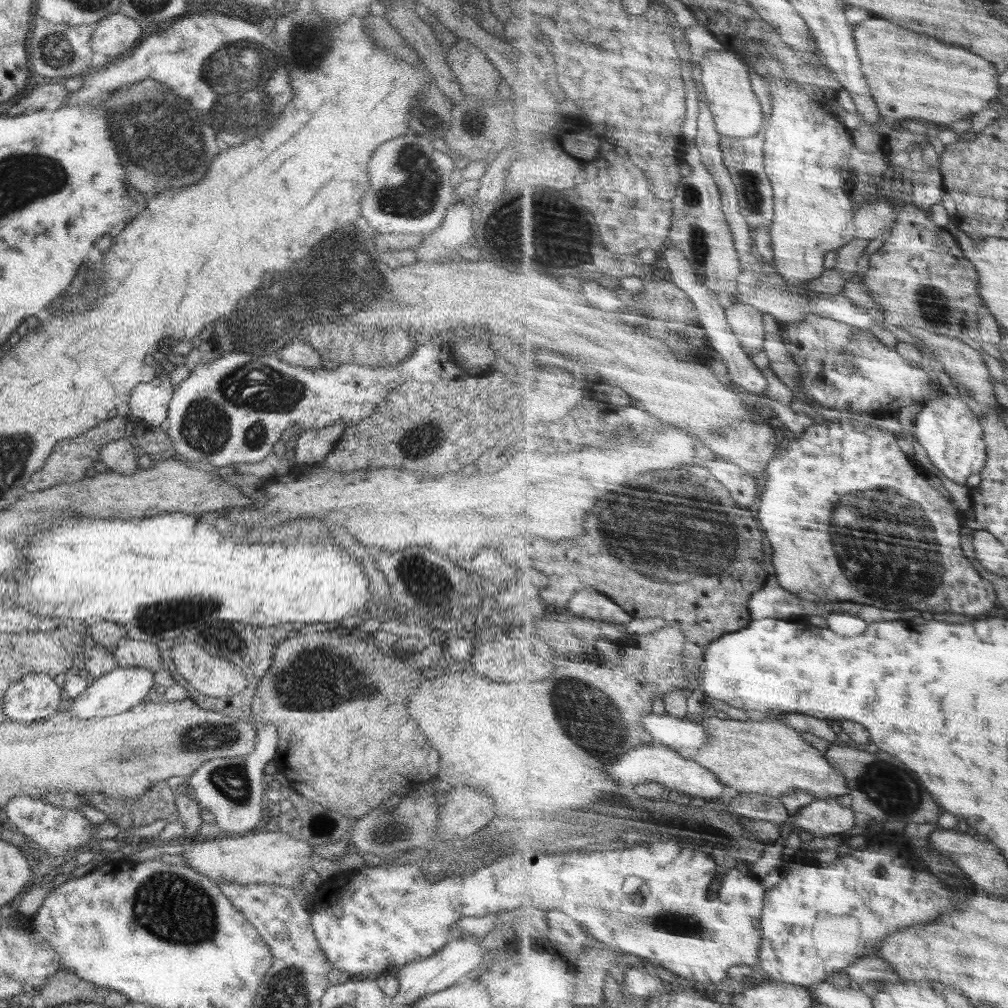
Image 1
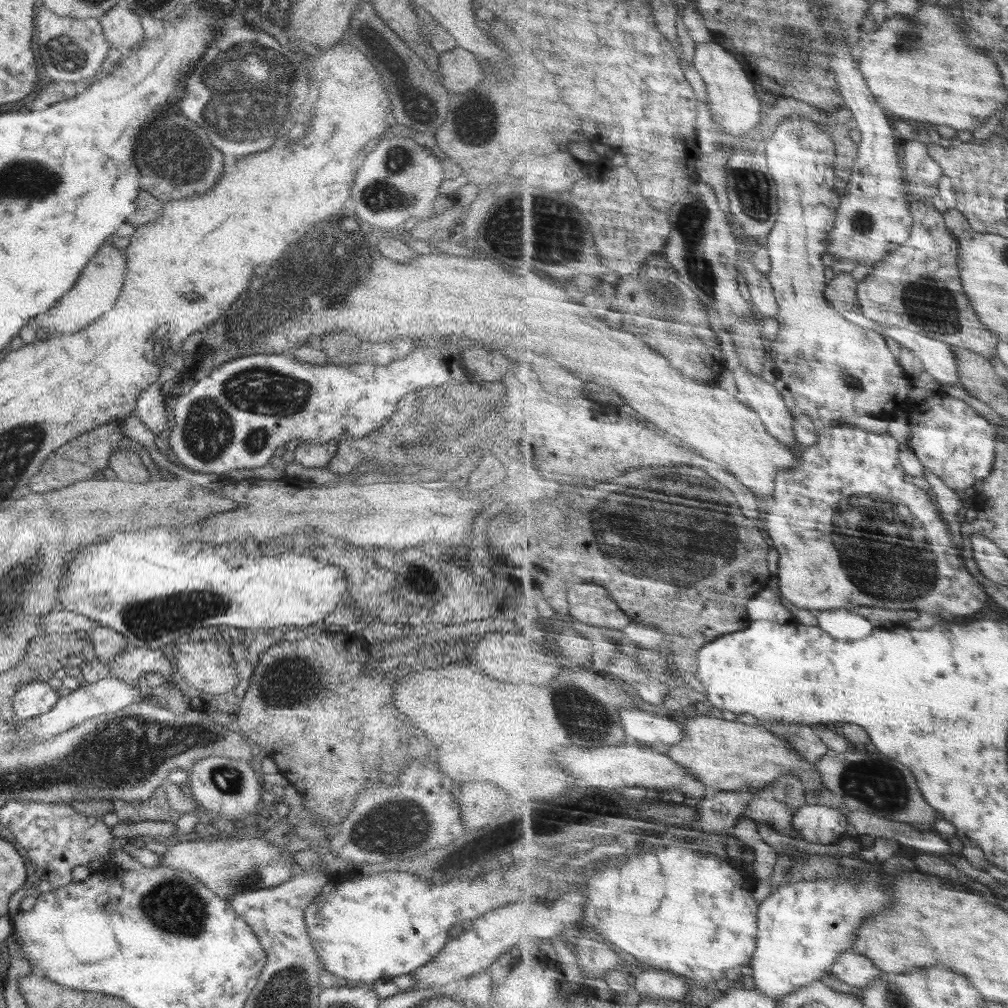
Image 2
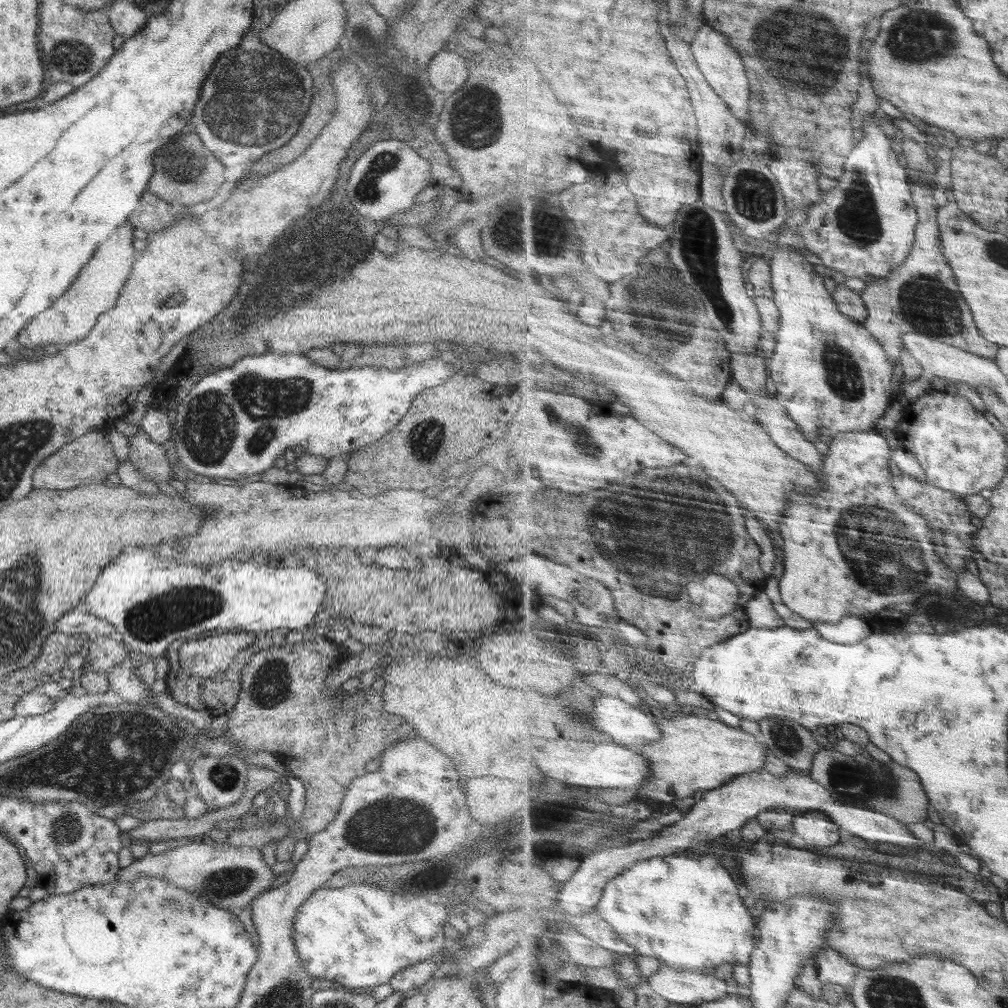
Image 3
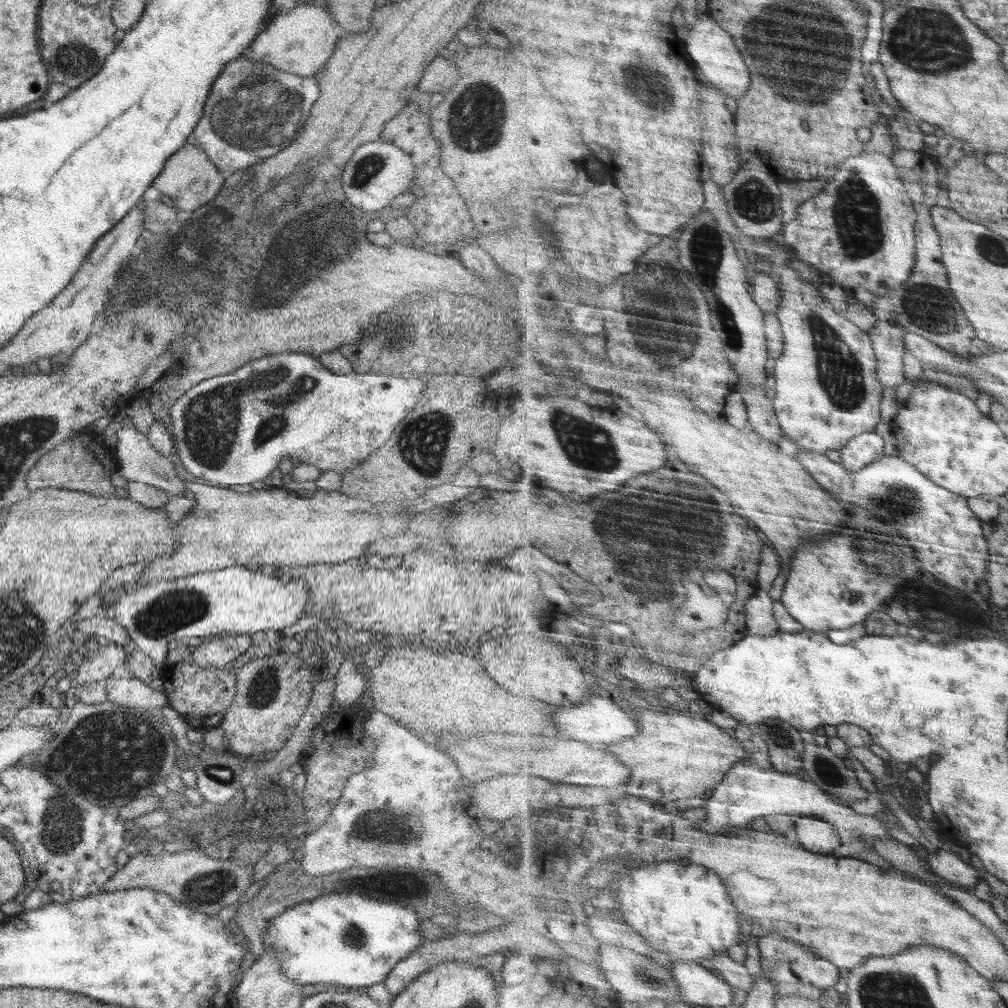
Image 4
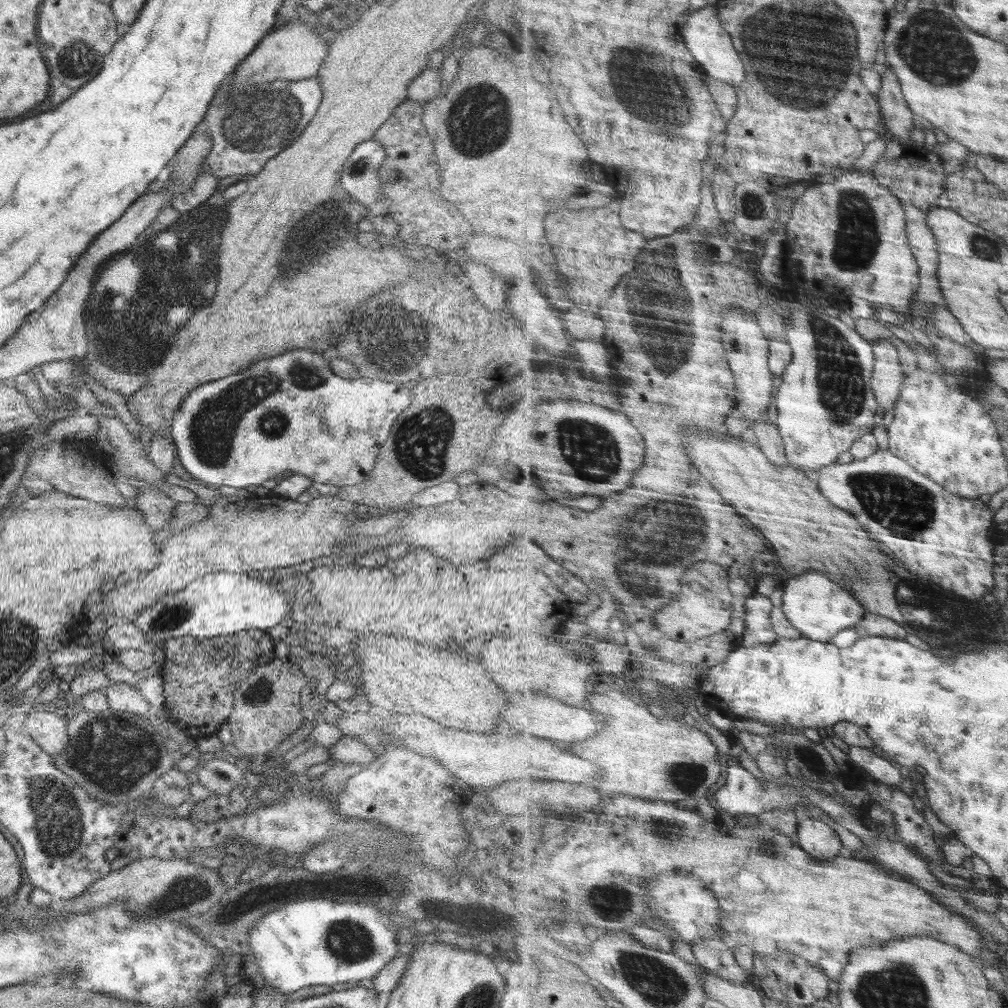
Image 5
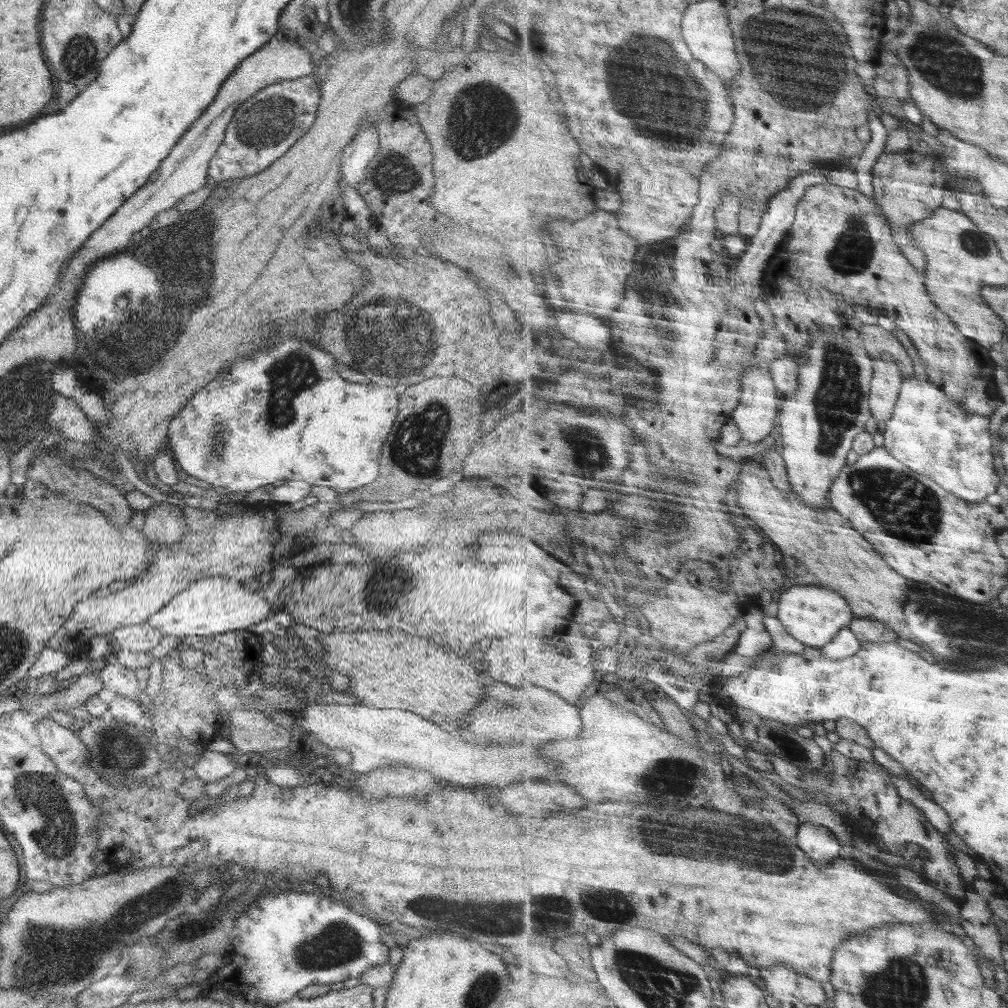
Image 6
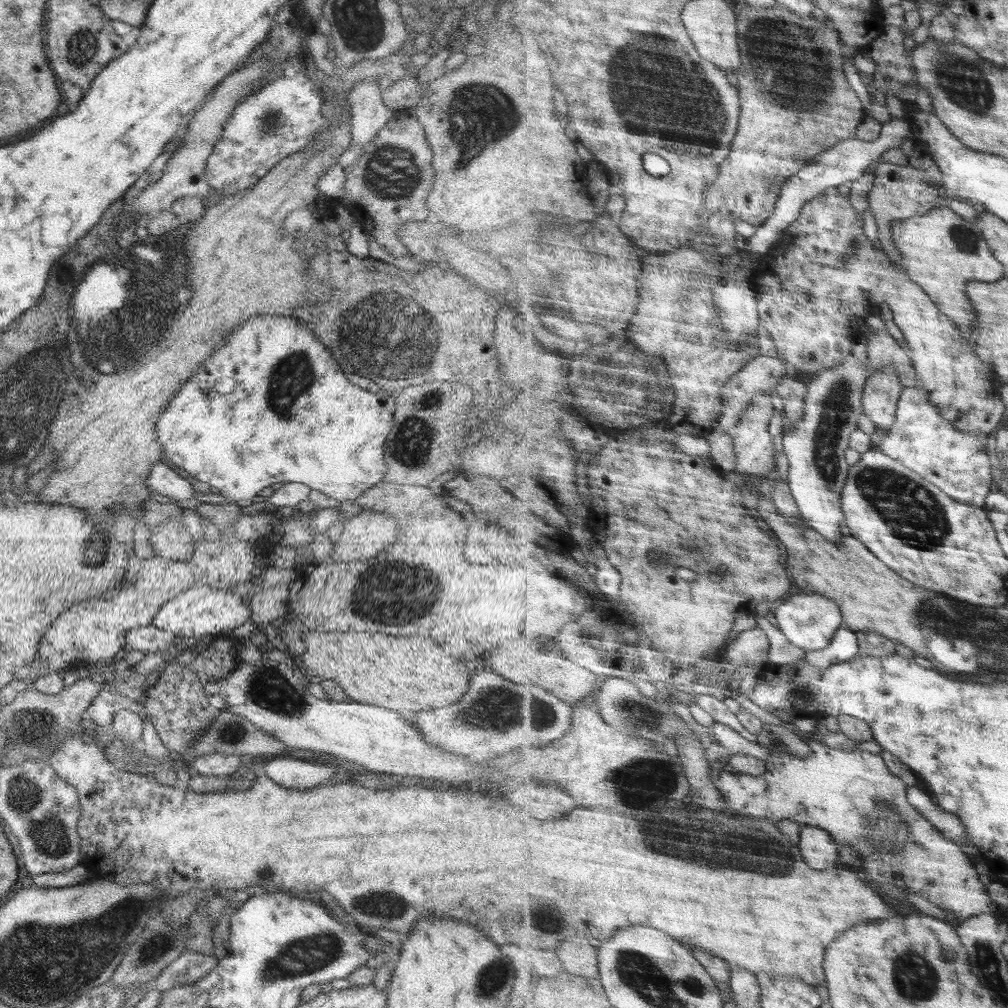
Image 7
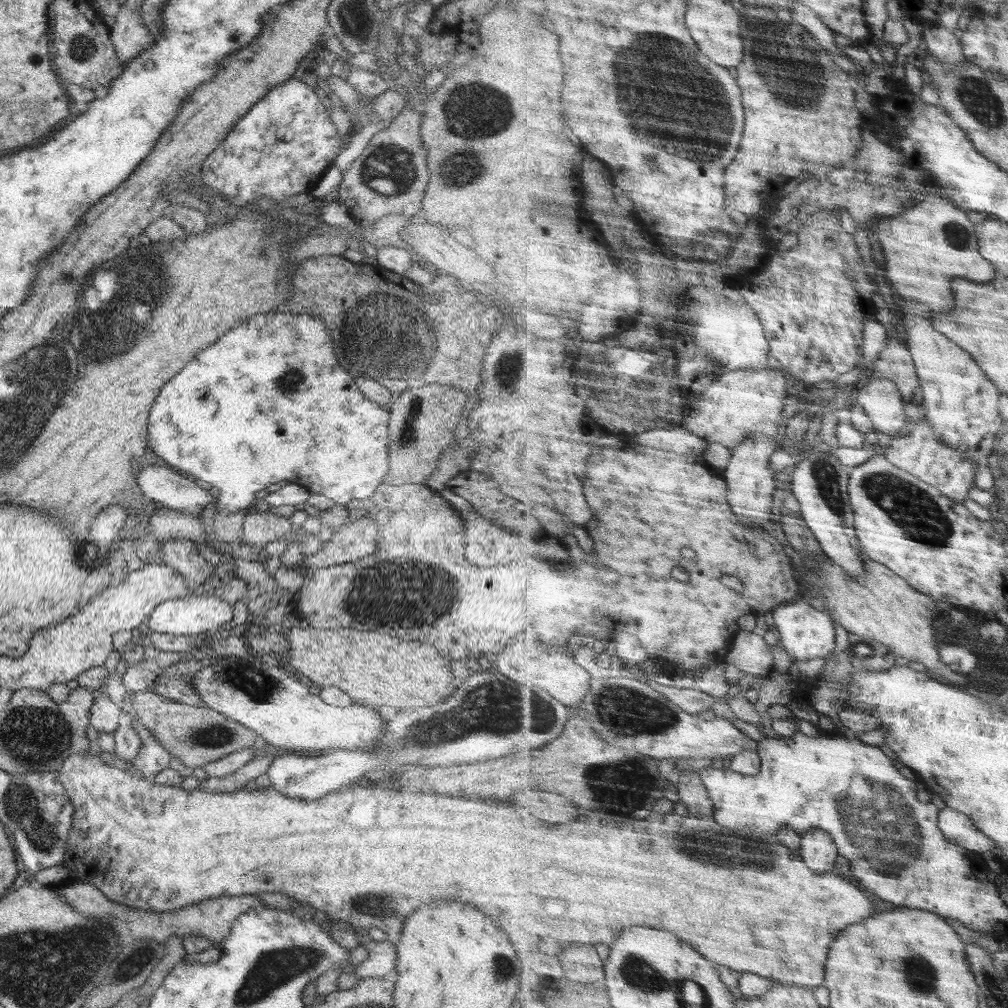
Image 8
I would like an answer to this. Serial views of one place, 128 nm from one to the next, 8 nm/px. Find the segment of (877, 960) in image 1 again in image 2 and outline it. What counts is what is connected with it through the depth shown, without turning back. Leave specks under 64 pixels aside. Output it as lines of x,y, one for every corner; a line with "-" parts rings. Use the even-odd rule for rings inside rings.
852,950
846,951
840,957
839,962
828,972
828,976
833,974
852,987
864,988
882,973
884,970
876,966
871,958

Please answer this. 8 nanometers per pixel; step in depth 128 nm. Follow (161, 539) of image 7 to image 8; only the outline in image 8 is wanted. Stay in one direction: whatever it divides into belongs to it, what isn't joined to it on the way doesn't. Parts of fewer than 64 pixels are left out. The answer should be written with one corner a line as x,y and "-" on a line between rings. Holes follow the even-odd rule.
168,540
162,546
164,562
168,567
178,571
180,575
194,576
196,584
202,584
210,576
210,566
200,556
200,570
198,570
198,546
190,540

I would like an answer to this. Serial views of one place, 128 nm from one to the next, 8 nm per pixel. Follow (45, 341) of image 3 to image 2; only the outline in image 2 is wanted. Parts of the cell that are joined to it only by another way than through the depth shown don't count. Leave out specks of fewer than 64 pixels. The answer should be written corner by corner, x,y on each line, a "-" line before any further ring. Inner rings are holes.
108,241
84,268
74,288
64,298
60,298
52,310
40,314
34,320
38,322
38,327
46,328
48,332
78,332
99,316
112,310
112,306
116,304
116,298
120,296
122,284
124,284
124,254
114,247
111,241

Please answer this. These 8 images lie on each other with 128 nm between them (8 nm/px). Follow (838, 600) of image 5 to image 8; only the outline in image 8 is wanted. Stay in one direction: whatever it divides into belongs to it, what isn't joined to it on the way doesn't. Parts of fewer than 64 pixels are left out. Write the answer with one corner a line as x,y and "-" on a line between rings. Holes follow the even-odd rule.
799,598
793,603
788,603
780,608
775,608
773,618
781,633
783,648
795,661
812,660
813,658
826,658
837,649
838,621
825,608
815,608

